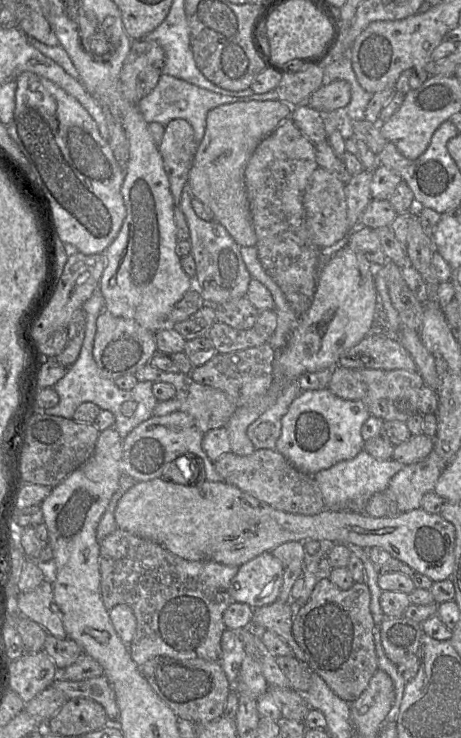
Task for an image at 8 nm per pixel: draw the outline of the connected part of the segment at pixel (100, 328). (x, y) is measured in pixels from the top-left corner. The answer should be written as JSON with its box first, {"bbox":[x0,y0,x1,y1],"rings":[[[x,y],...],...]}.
{"bbox":[93,309,157,380],"rings":[[[104,309],[97,319],[97,331],[94,339],[93,358],[100,375],[116,380],[124,375],[135,373],[149,363],[157,352],[155,333],[132,319],[113,316]]]}

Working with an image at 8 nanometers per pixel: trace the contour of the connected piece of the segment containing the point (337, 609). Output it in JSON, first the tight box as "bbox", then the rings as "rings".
{"bbox":[292,578,378,703],"rings":[[[320,578],[307,602],[296,605],[294,610],[292,633],[304,653],[304,665],[348,703],[360,697],[378,670],[370,600],[370,590],[365,582],[355,582],[344,590],[327,578]]]}

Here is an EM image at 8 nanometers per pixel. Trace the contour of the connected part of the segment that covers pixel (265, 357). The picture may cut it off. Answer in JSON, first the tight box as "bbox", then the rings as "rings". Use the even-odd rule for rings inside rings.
{"bbox":[190,343,276,407],"rings":[[[269,343],[226,354],[218,353],[204,365],[195,367],[190,376],[199,384],[225,392],[239,407],[262,396],[269,389],[273,381],[275,356],[276,351]]]}

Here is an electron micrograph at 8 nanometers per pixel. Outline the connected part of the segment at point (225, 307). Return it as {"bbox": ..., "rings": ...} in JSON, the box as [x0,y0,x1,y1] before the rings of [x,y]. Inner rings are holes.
{"bbox":[214,296,260,330],"rings":[[[246,296],[214,306],[216,322],[225,323],[238,330],[253,328],[260,313]]]}

